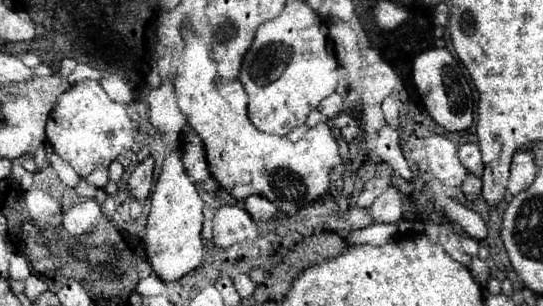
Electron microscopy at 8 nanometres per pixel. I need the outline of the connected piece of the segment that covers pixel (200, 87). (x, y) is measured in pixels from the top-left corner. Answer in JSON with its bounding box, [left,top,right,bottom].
[159,29,339,213]

